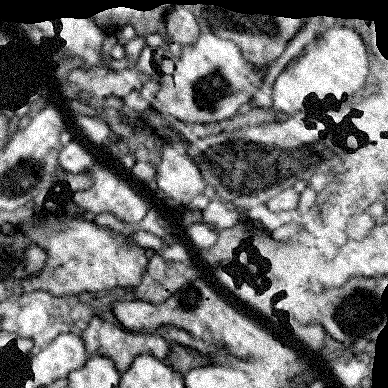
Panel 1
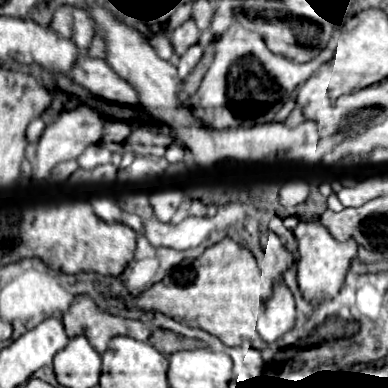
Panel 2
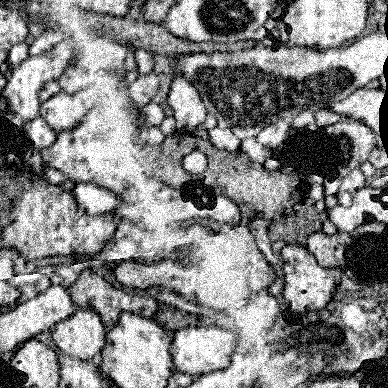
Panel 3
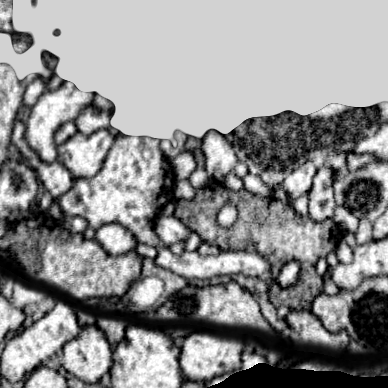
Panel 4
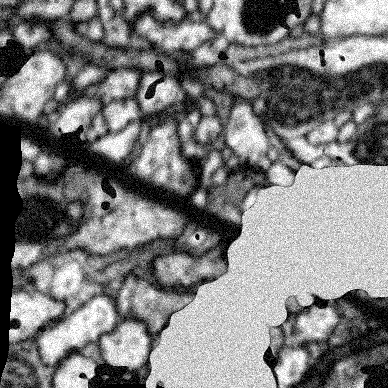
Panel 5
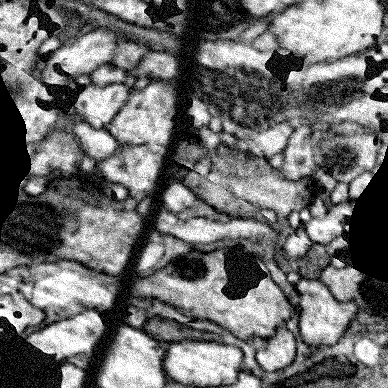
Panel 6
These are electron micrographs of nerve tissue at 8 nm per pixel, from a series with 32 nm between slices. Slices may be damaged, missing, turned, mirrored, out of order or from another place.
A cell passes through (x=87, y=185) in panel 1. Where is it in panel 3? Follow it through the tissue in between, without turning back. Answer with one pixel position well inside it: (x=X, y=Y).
(x=39, y=132)

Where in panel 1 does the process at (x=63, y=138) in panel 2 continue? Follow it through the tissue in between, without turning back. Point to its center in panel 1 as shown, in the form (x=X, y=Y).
(x=26, y=168)

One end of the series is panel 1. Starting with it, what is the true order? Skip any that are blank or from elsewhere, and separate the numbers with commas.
1, 5, 3, 4, 6, 2

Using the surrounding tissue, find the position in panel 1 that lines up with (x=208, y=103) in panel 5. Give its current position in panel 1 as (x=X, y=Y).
(x=140, y=147)

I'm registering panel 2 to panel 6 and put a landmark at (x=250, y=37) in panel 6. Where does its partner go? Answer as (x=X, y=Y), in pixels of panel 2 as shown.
(x=284, y=114)

